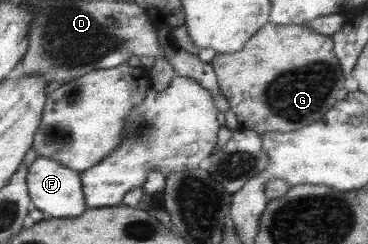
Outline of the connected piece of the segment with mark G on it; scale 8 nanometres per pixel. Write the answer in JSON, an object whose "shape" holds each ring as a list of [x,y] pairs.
{"shape":[[[267,22],[247,39],[243,50],[234,54],[217,54],[211,64],[217,71],[222,94],[235,113],[238,127],[250,128],[252,131],[296,131],[318,121],[348,92],[346,79],[335,56],[334,41],[330,36],[318,34],[309,25],[276,25]]]}

